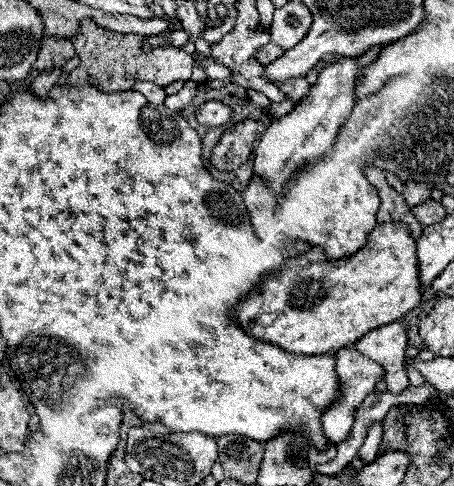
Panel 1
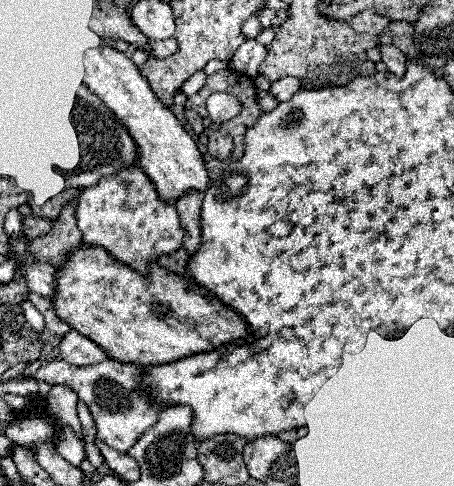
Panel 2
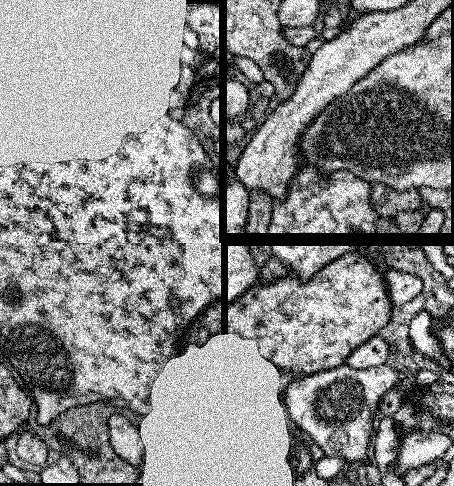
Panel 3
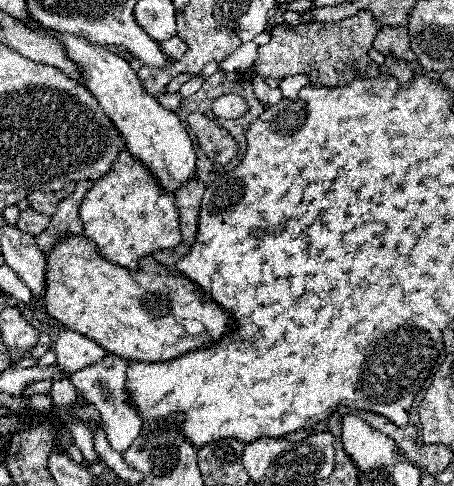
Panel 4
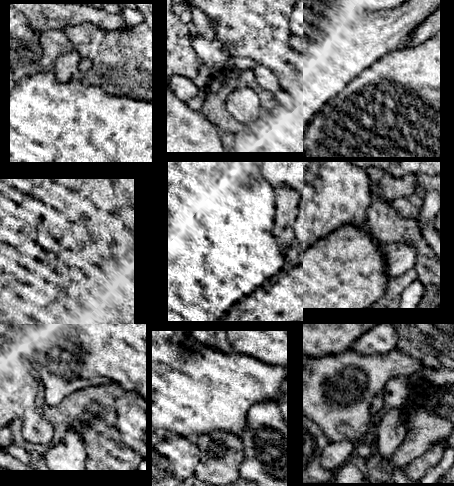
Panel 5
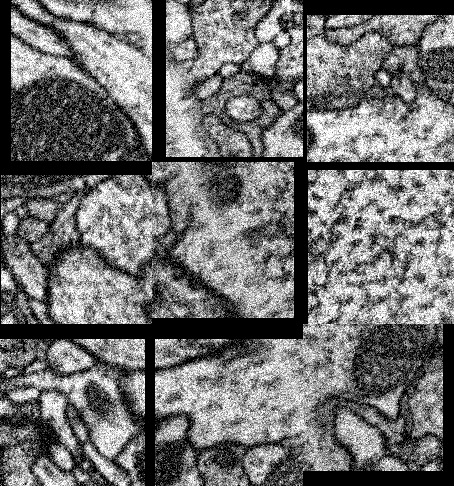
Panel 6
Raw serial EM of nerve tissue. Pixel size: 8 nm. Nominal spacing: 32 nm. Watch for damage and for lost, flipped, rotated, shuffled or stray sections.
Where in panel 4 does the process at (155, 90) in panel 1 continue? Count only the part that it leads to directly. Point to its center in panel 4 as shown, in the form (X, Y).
(290, 87)

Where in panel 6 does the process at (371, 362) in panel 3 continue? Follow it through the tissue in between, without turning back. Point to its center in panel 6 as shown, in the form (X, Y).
(65, 358)

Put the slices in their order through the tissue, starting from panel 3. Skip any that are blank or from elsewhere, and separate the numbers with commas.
3, 5, 2, 6, 4, 1

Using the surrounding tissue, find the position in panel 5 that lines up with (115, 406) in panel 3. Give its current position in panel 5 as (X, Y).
(122, 387)

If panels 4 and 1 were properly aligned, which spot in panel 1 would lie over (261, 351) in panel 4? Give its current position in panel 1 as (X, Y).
(198, 343)

